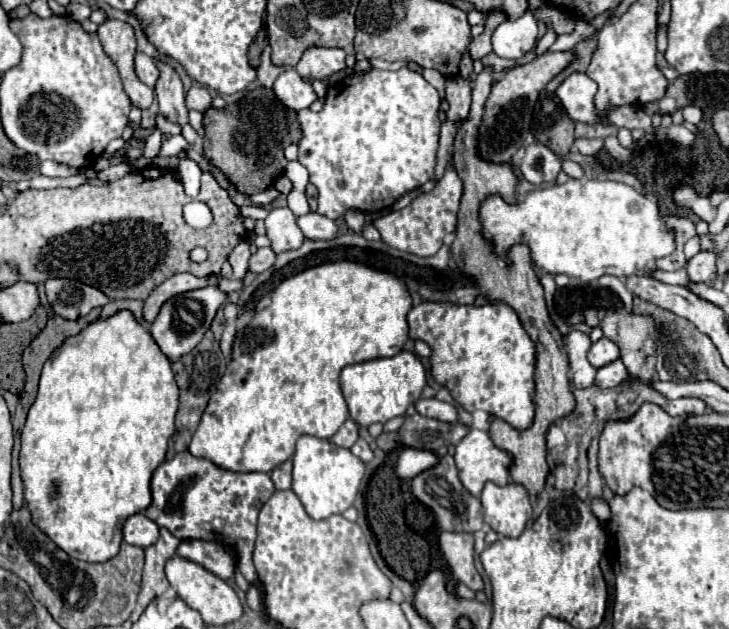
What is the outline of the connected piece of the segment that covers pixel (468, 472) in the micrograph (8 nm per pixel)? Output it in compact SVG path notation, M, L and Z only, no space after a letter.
M472 428L456 446L458 476L474 496L480 496L486 482L506 486L510 482L512 456L500 450L488 432Z

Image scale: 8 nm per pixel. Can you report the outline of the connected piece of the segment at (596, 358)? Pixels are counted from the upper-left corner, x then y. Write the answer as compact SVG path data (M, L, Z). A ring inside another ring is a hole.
M602 338L596 344L592 344L592 348L588 352L588 360L594 368L602 368L618 358L620 358L620 348L608 338Z

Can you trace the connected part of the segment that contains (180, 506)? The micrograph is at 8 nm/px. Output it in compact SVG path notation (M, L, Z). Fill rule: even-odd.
M178 452L170 462L162 462L152 478L152 504L144 512L158 526L168 528L178 540L208 540L230 546L242 576L252 582L256 570L252 550L256 540L256 518L266 500L274 494L270 474L242 474L216 466L210 460Z

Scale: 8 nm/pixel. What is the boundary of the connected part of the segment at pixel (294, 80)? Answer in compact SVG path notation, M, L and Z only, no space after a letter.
M294 68L284 70L276 80L274 80L274 96L280 104L284 104L290 110L304 110L308 108L314 100L318 100L316 92L312 92L312 84L304 82L300 74Z

